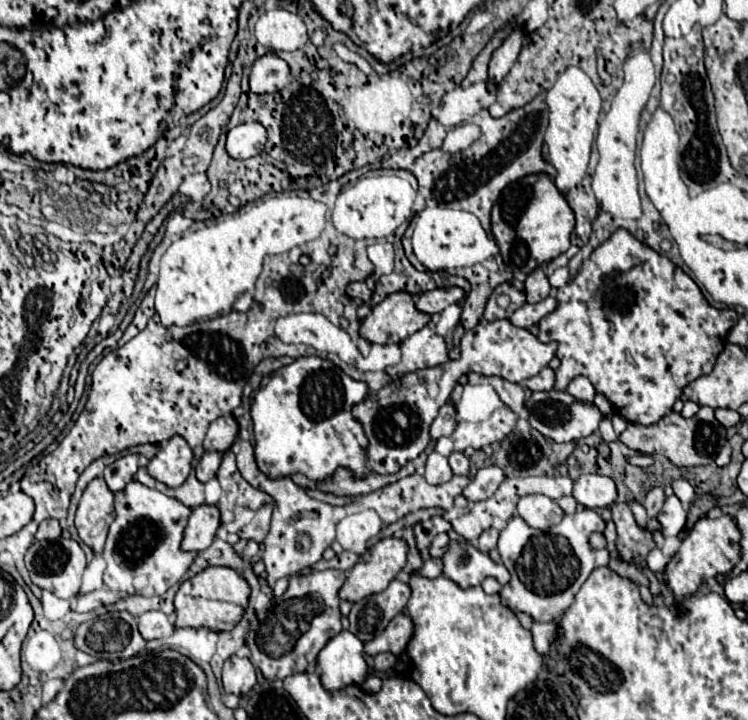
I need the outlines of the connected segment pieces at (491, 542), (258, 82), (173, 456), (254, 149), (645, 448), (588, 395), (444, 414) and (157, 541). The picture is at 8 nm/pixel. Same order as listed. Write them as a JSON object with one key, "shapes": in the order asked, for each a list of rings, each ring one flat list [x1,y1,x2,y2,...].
{"shapes":[[[487,529,481,533,481,537,477,539,477,547,483,551,483,553,489,553,491,549,497,547,497,539,499,539,499,531,497,529]],[[263,55,253,63,249,75,249,87,253,93,275,93,285,87,289,77,289,65,277,55]],[[173,435,149,461,147,471,167,487,179,487,191,471,193,453,181,435]],[[241,123,227,133,227,153,233,159,251,159,263,151,265,141,267,133,261,123]],[[701,407,699,413,691,419,683,419,679,413,669,413,665,415,659,423,655,425,637,425,629,423,627,429,619,435,621,443,625,443,629,449,635,449,645,455,663,455,677,467,695,467,695,465,709,465,715,461,717,453,721,447,727,443,727,431,725,427,715,419,713,409]],[[575,377,569,383,567,393,577,397,577,401,585,401,585,403,593,403,593,397,595,397,595,389,587,377]],[[447,403,447,405,443,405,439,409,439,415,433,421,433,425,431,425,431,431,429,431,431,441,437,441,439,437,449,437,453,433,455,425,457,425,457,421,455,421,455,409,453,409,453,405]],[[131,481,123,491,115,493,115,513,117,517,109,527,107,543,101,553,107,563,103,583,111,591,125,595,163,595,183,579,195,559,195,553,183,553,179,549,191,509,177,499]]]}

